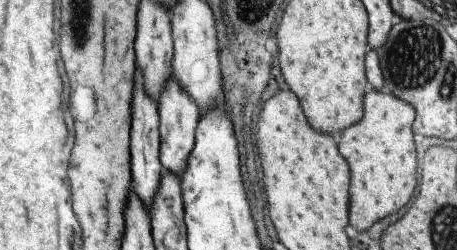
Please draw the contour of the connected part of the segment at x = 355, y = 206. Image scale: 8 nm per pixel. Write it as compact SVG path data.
M365 92L363 116L357 124L341 130L337 148L349 164L349 224L355 230L367 230L375 220L401 210L417 184L415 146L411 130L415 111L407 102L381 94Z

